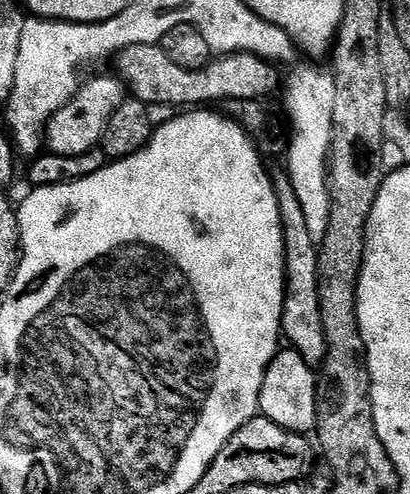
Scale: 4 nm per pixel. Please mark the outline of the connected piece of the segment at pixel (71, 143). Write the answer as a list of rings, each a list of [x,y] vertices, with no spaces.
[[[111,77],[96,78],[93,82],[85,81],[76,95],[52,114],[51,120],[42,131],[47,153],[58,156],[82,156],[101,145],[105,130],[113,116],[121,109],[120,101],[123,100],[124,94],[126,98],[124,83],[119,77]]]

